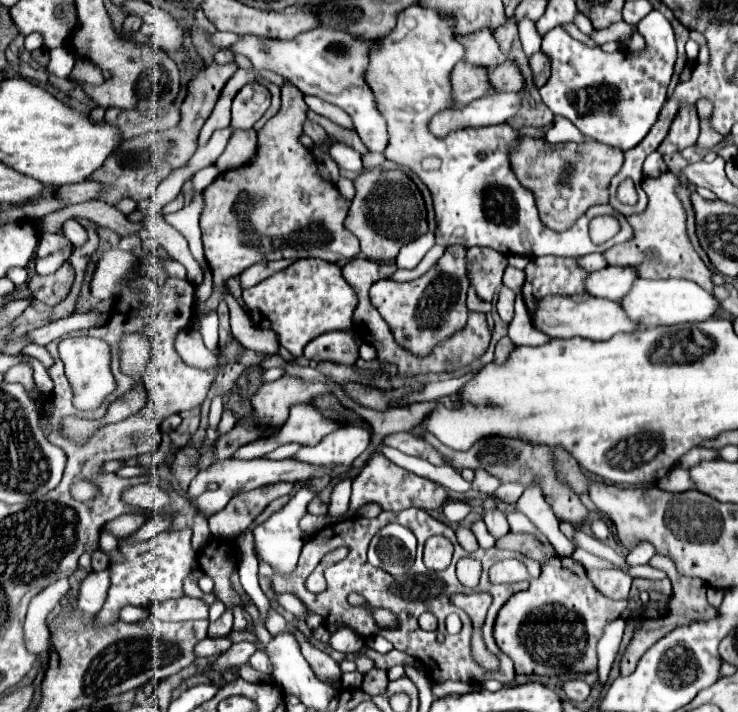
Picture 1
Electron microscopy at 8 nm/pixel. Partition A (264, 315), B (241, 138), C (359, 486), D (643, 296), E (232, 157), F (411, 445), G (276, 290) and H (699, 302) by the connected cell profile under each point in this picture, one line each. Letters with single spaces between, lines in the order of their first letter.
A G
B E
C
D H
F

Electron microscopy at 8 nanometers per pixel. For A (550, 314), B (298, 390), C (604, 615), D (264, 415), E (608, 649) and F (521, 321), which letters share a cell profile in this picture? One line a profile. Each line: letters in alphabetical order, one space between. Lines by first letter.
A
B D
C
E
F

